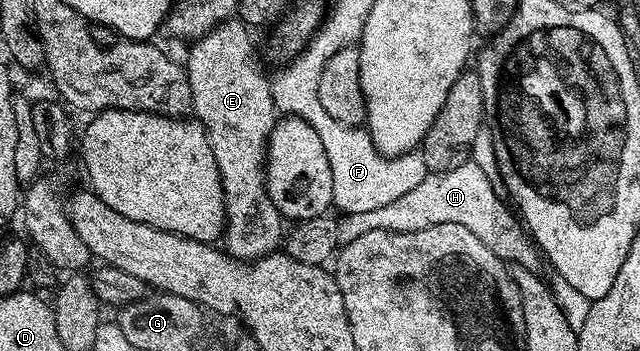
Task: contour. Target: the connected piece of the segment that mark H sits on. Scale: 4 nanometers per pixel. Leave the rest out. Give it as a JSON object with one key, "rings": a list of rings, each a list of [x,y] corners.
{"rings":[[[468,162],[456,165],[451,171],[440,171],[427,174],[416,185],[416,189],[404,193],[397,201],[383,205],[381,209],[372,209],[369,213],[352,213],[342,215],[338,219],[336,237],[339,244],[356,241],[356,237],[364,237],[364,233],[373,231],[419,231],[432,225],[464,225],[464,229],[472,229],[492,253],[507,265],[517,265],[537,272],[540,252],[532,242],[521,218],[508,206],[507,200],[496,197],[487,175],[480,170],[480,165]]]}

